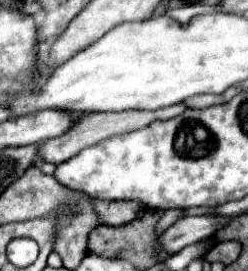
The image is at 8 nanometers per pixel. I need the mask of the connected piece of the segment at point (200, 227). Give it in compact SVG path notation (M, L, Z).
M208 215L182 217L160 235L160 243L164 243L164 251L172 251L172 255L174 255L180 249L184 249L186 245L212 237L214 231L218 227L222 227L228 219L232 219L232 217L222 217L222 215L220 217L208 217Z

